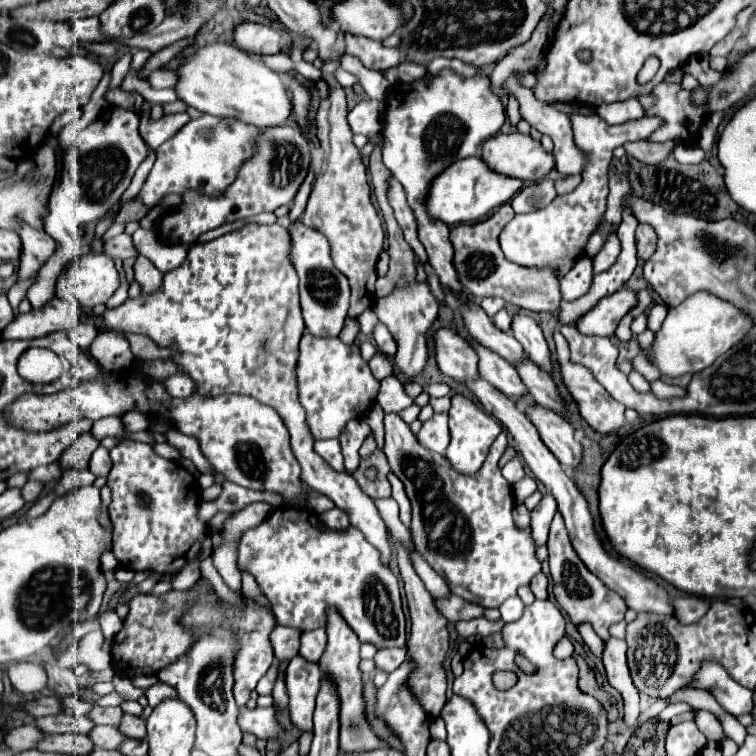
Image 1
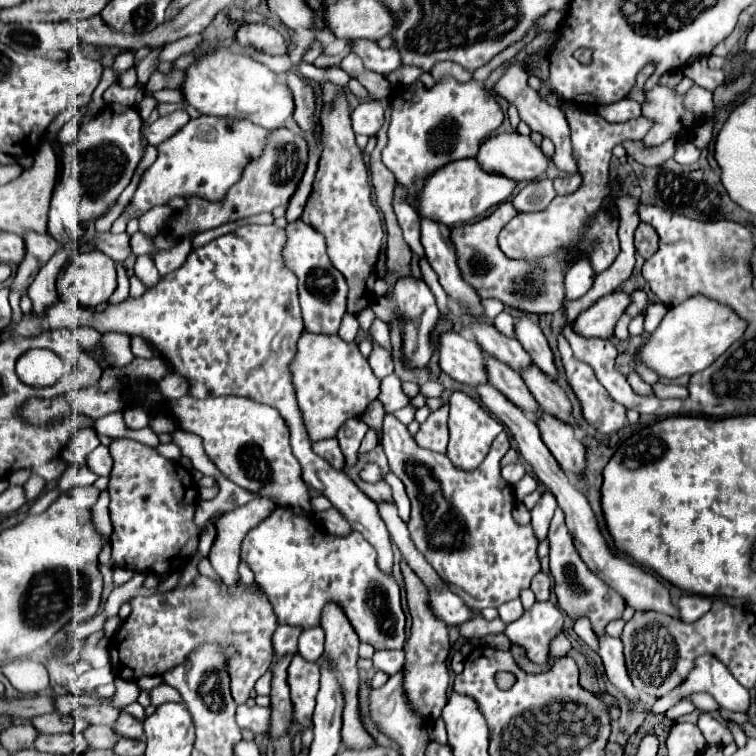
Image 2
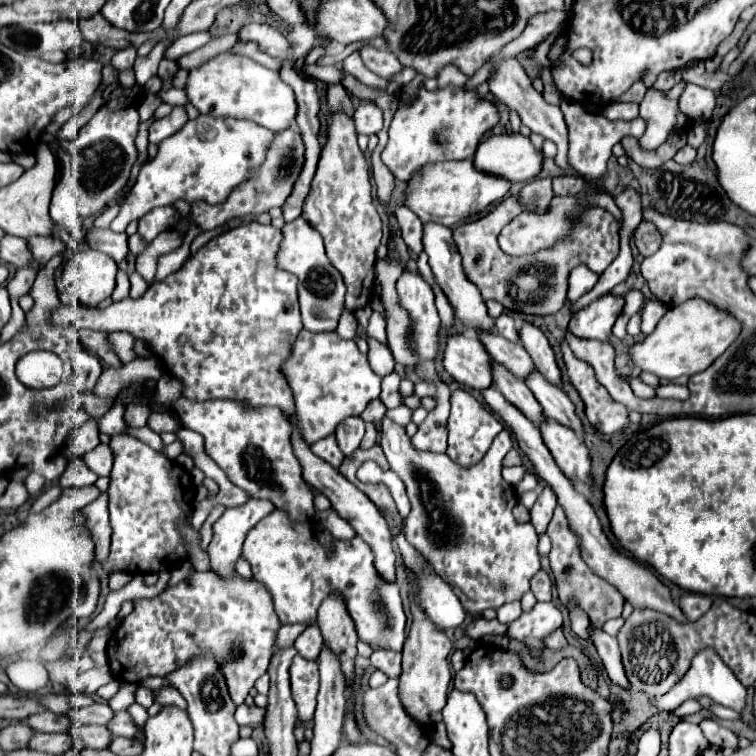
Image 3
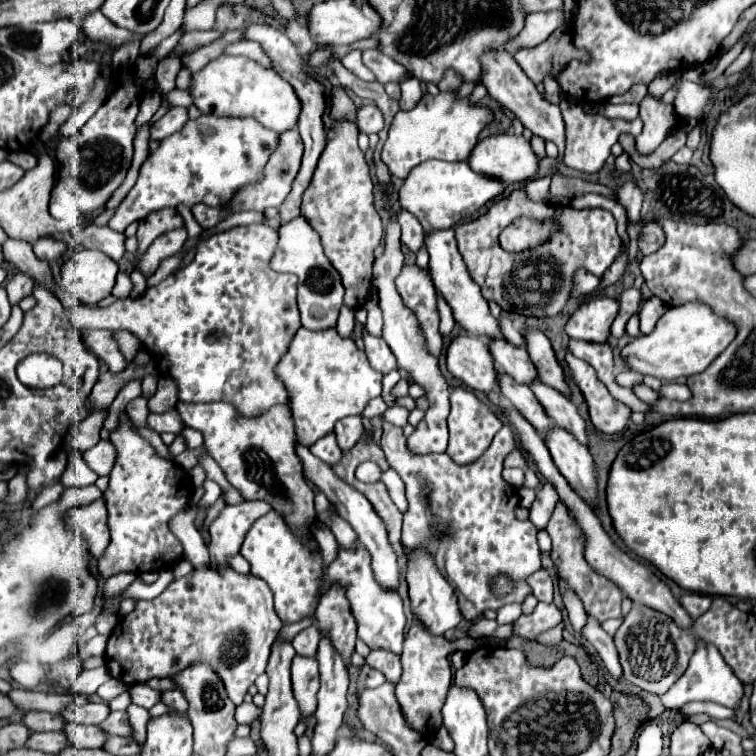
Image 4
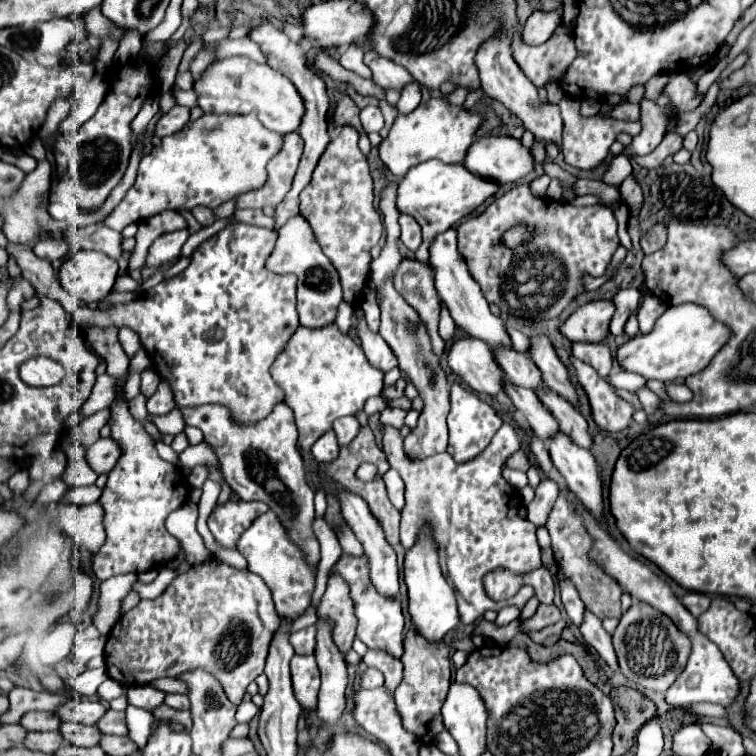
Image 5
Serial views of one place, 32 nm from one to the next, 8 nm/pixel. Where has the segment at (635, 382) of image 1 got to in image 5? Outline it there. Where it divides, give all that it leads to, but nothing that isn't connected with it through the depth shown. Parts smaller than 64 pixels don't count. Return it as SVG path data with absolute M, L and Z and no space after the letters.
M648 386L640 388L636 394L638 394L638 398L640 398L640 402L642 402L642 406L644 406L644 412L646 412L646 414L652 414L652 412L656 412L656 410L658 410L660 398L658 398L658 396L648 388Z

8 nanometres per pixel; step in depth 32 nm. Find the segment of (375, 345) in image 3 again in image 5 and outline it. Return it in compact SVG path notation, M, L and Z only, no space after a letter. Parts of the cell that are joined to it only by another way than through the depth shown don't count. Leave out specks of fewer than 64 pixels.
M364 320L358 322L358 336L362 340L362 350L364 350L368 362L374 368L378 368L382 372L388 372L388 370L396 368L396 356L394 356L394 352L390 350L390 346L384 342L382 336L378 336L378 334L374 334L374 332L368 330L368 326L366 326Z

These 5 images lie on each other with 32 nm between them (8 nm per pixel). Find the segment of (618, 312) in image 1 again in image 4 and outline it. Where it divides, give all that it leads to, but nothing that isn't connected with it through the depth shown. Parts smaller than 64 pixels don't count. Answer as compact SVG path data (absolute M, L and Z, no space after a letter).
M594 298L592 302L580 306L566 324L566 334L578 340L606 342L610 336L610 326L620 308L616 298Z

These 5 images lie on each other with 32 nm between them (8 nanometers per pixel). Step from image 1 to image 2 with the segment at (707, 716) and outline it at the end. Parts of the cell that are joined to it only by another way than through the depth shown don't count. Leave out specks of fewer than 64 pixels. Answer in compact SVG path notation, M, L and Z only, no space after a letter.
M702 712L698 718L698 728L702 730L704 738L708 740L708 744L728 744L732 742L730 732L724 728L724 724L720 724L712 714Z

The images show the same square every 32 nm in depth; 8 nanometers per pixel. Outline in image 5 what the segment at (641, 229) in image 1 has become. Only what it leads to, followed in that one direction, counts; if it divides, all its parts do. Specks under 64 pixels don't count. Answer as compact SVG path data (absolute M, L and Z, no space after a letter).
M656 224L652 228L648 228L648 232L640 238L640 246L644 250L644 254L652 254L656 250L660 250L666 244L666 228L662 224Z

